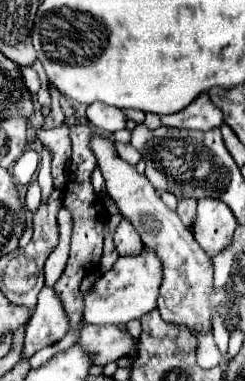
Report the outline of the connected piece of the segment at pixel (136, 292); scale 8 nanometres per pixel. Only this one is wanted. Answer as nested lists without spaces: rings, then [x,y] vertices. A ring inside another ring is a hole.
[[[143,246],[139,254],[119,256],[115,266],[109,272],[105,272],[83,296],[83,320],[87,324],[99,326],[107,324],[119,326],[131,320],[139,320],[143,314],[157,308],[161,282],[163,282],[163,264],[155,250]]]

